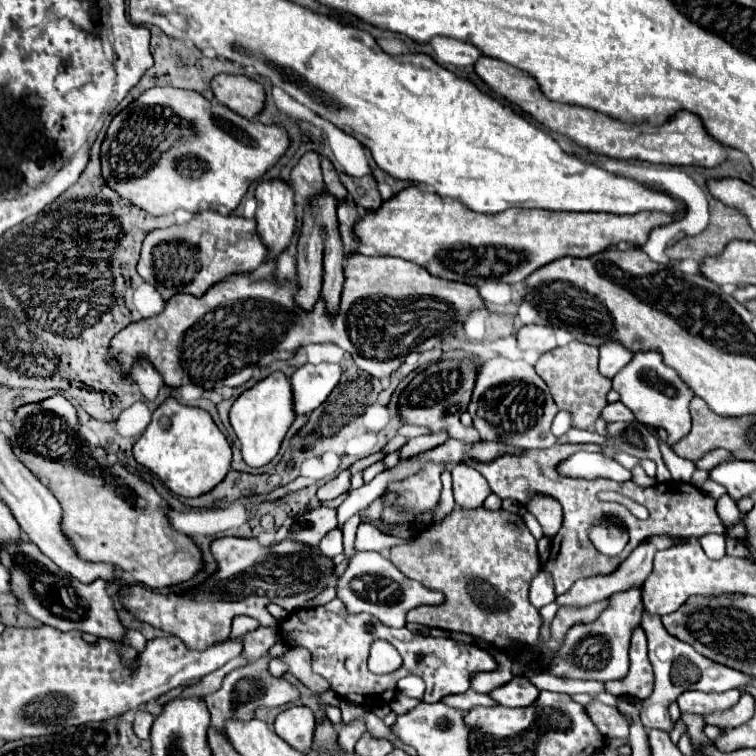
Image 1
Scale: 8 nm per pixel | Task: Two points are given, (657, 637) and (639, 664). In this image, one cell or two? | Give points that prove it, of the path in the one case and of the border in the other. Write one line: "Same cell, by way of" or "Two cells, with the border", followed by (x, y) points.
Two cells, with the border (640, 626), (648, 637), (648, 654), (655, 677), (654, 691), (644, 701)

